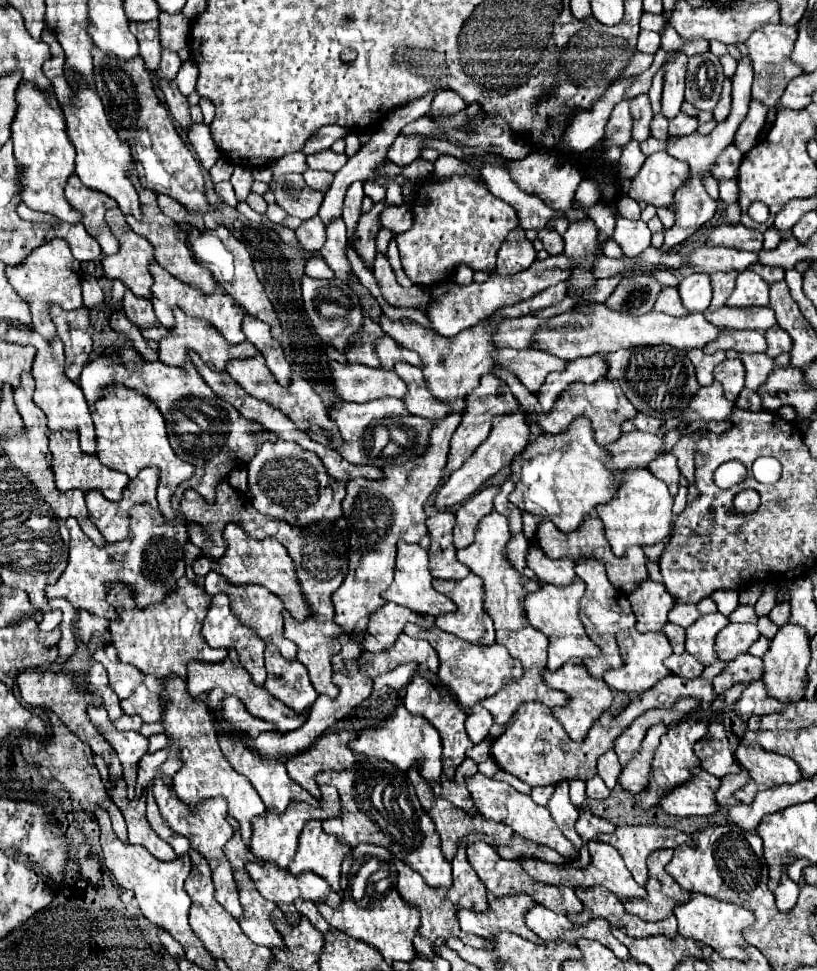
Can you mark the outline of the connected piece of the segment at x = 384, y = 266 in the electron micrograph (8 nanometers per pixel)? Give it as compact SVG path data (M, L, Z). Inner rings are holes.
M378 253L376 263L374 263L374 277L380 287L382 297L392 305L392 307L414 307L414 309L424 309L430 303L430 289L402 289L392 273L392 267L388 259Z

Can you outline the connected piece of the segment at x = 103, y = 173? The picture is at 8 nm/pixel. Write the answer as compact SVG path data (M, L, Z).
M44 29L42 39L52 49L52 59L44 63L44 75L54 85L56 99L64 111L64 117L66 117L66 129L68 129L70 141L76 147L76 175L80 177L80 181L86 187L106 193L108 197L116 199L116 203L124 215L142 219L142 209L140 209L136 189L128 179L128 173L134 169L130 147L126 143L122 143L118 139L116 131L110 127L108 117L104 113L104 105L100 101L100 97L96 95L96 91L92 91L88 85L82 83L78 93L72 93L72 87L68 85L68 81L64 77L64 53L62 53L62 47L56 43L56 37L48 29Z

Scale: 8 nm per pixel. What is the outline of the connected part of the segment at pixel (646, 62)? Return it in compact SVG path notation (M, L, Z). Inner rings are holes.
M636 51L626 67L626 73L622 73L622 77L632 77L632 75L640 75L642 71L646 71L654 61L654 55L652 53L640 53Z

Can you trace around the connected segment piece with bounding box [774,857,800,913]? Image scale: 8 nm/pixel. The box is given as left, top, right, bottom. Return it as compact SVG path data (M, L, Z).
M786 857L784 859L784 873L782 873L782 883L778 885L778 889L774 891L774 895L776 895L776 905L778 905L778 909L782 911L782 913L788 913L794 905L796 905L796 901L798 901L798 891L800 891L800 887L786 875L786 865L792 861L792 857Z

